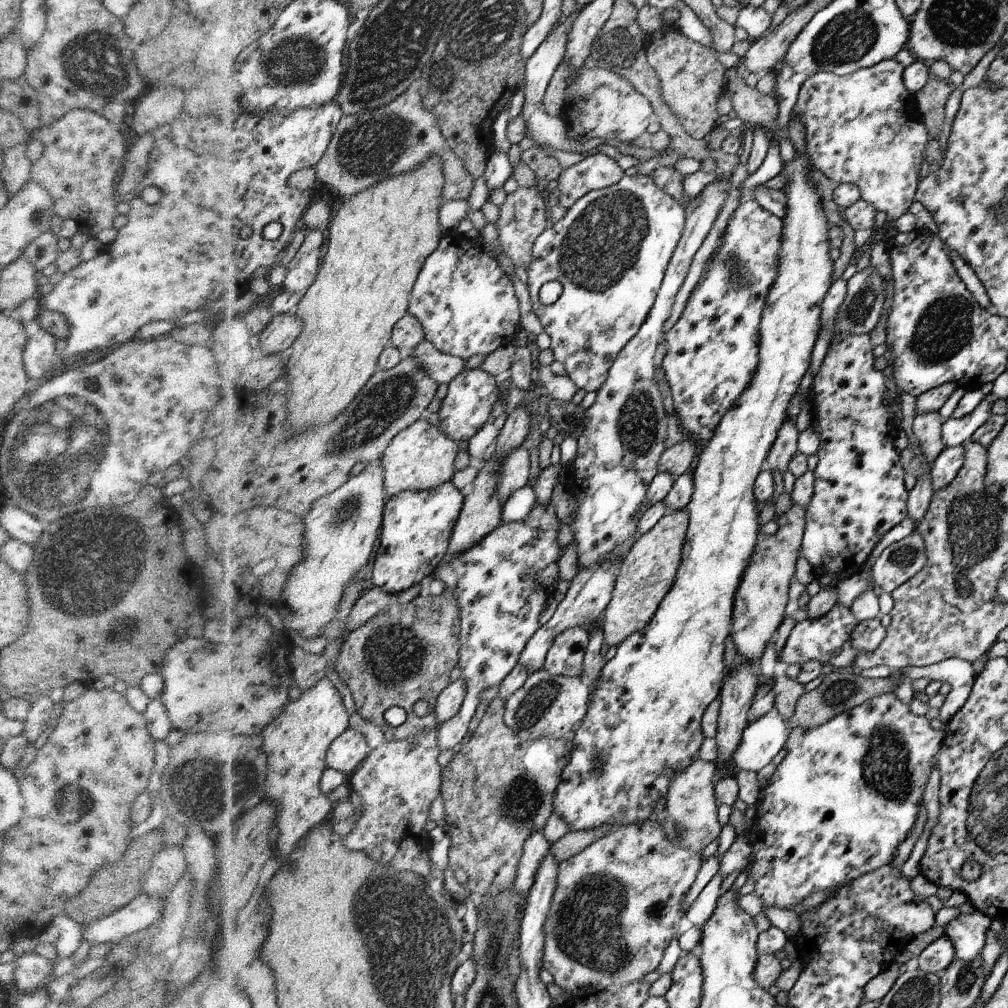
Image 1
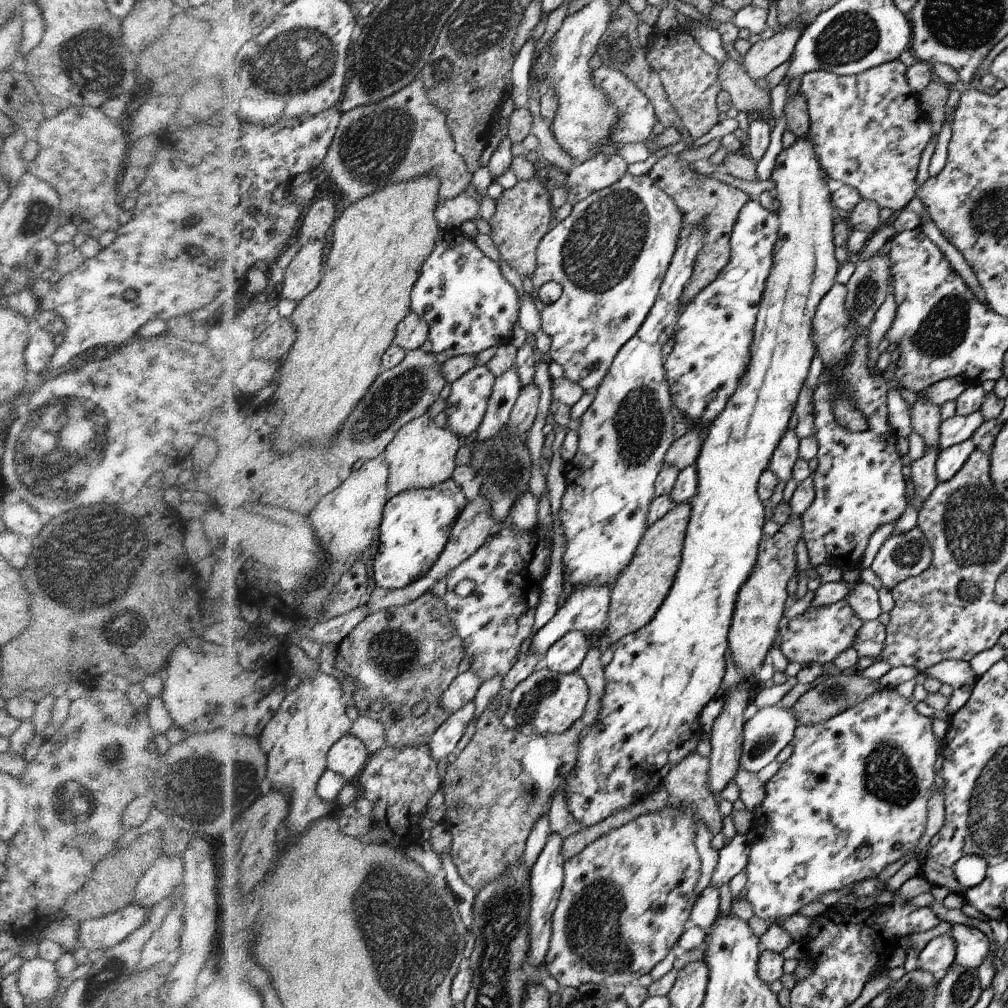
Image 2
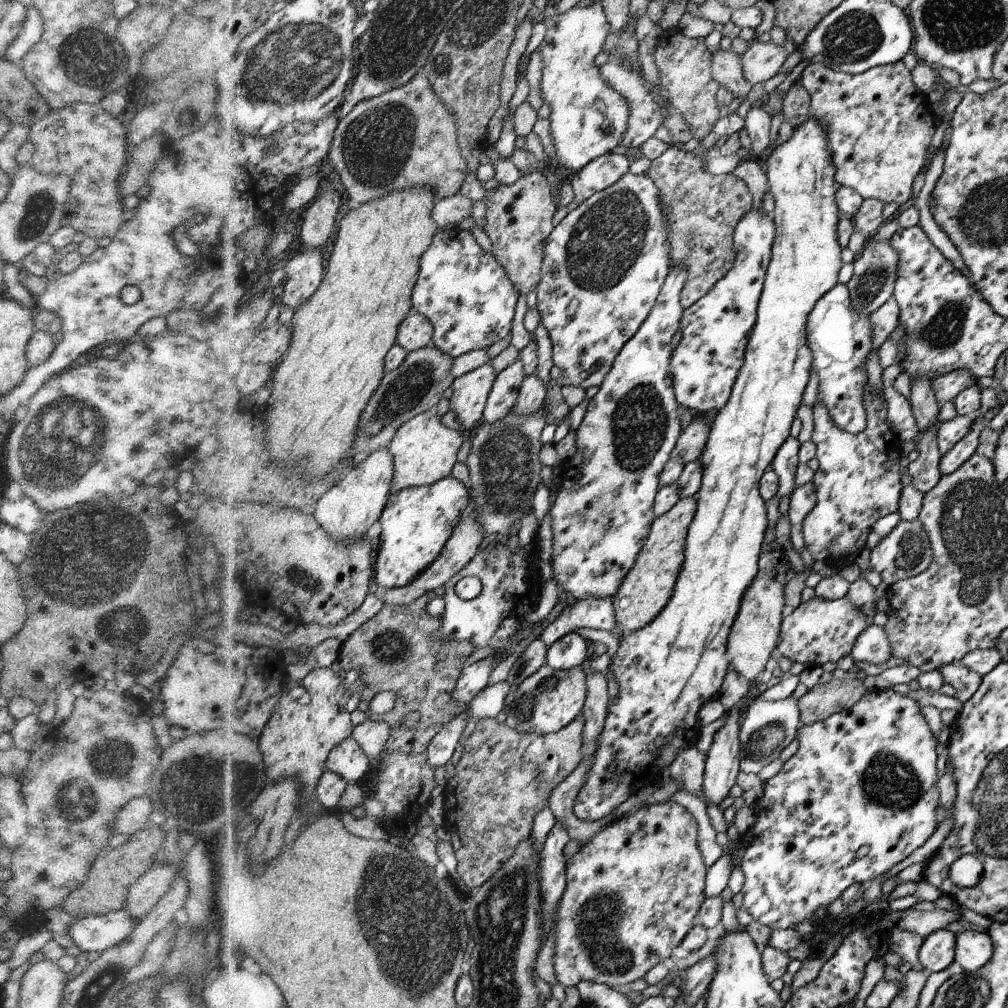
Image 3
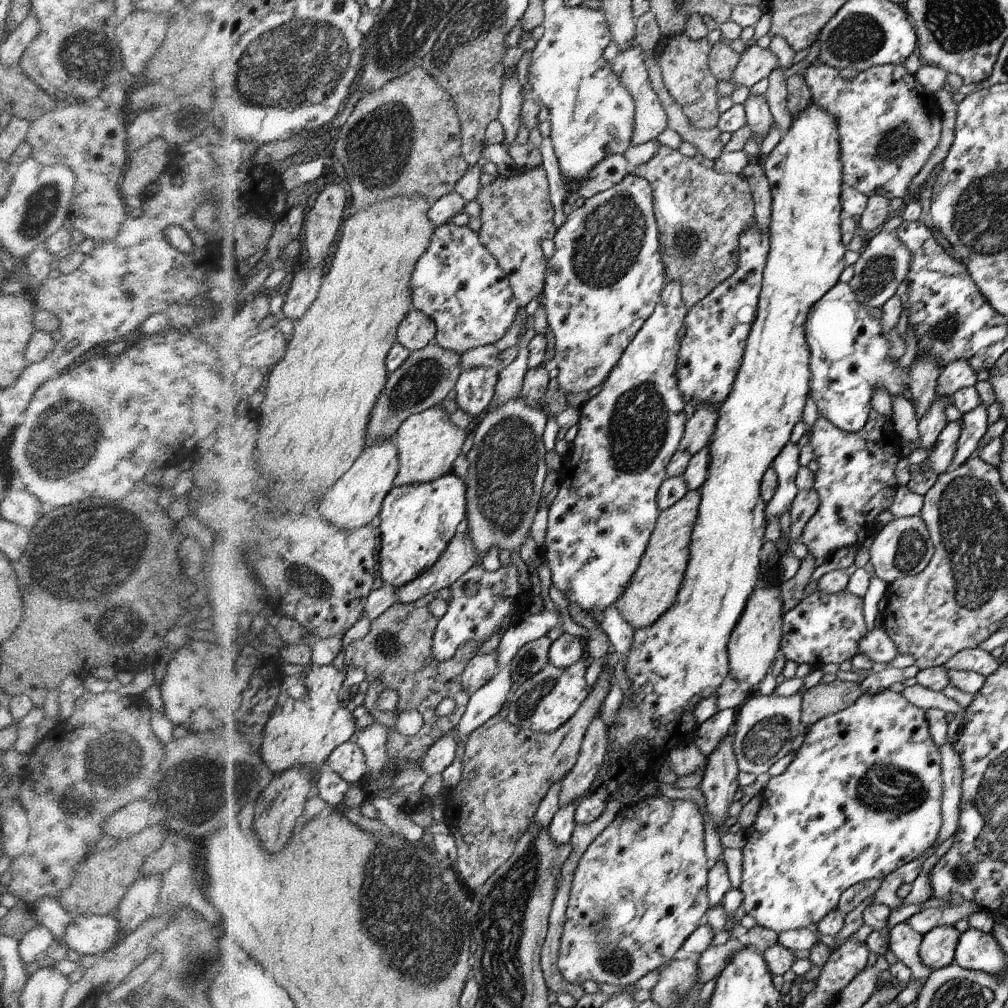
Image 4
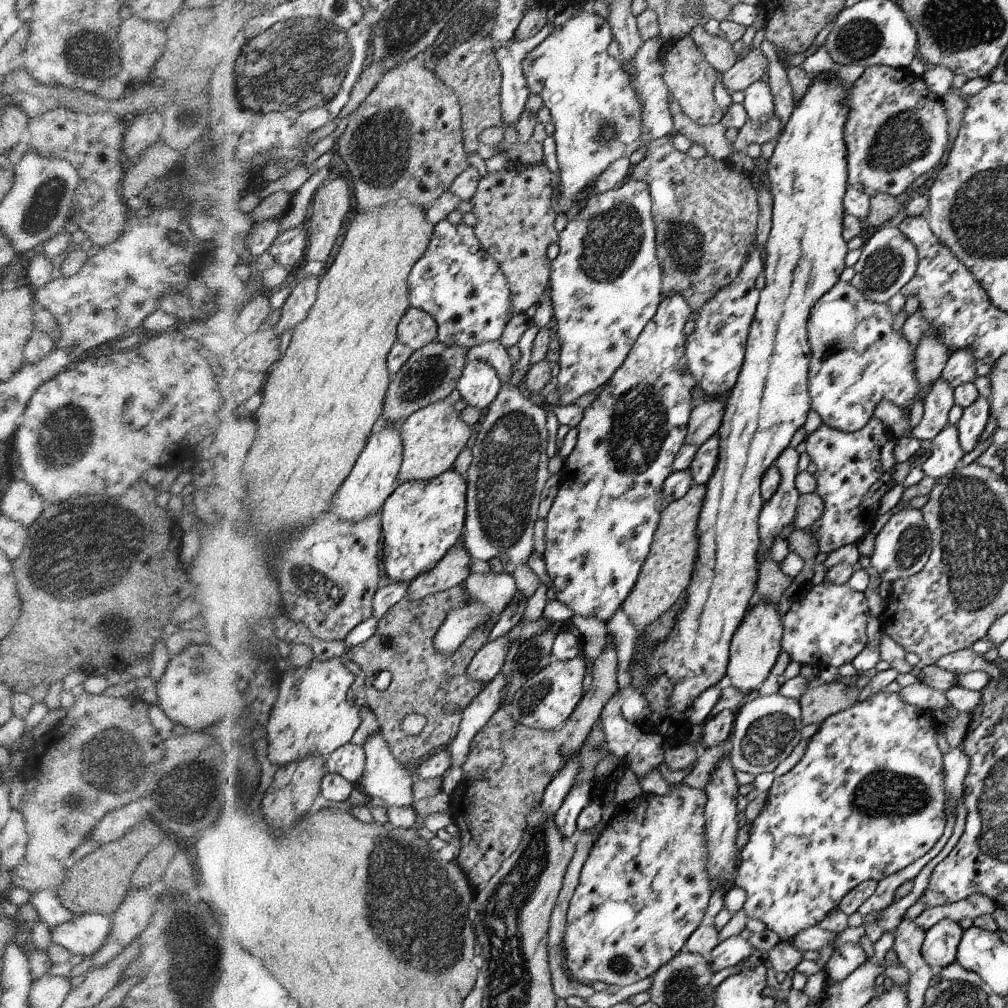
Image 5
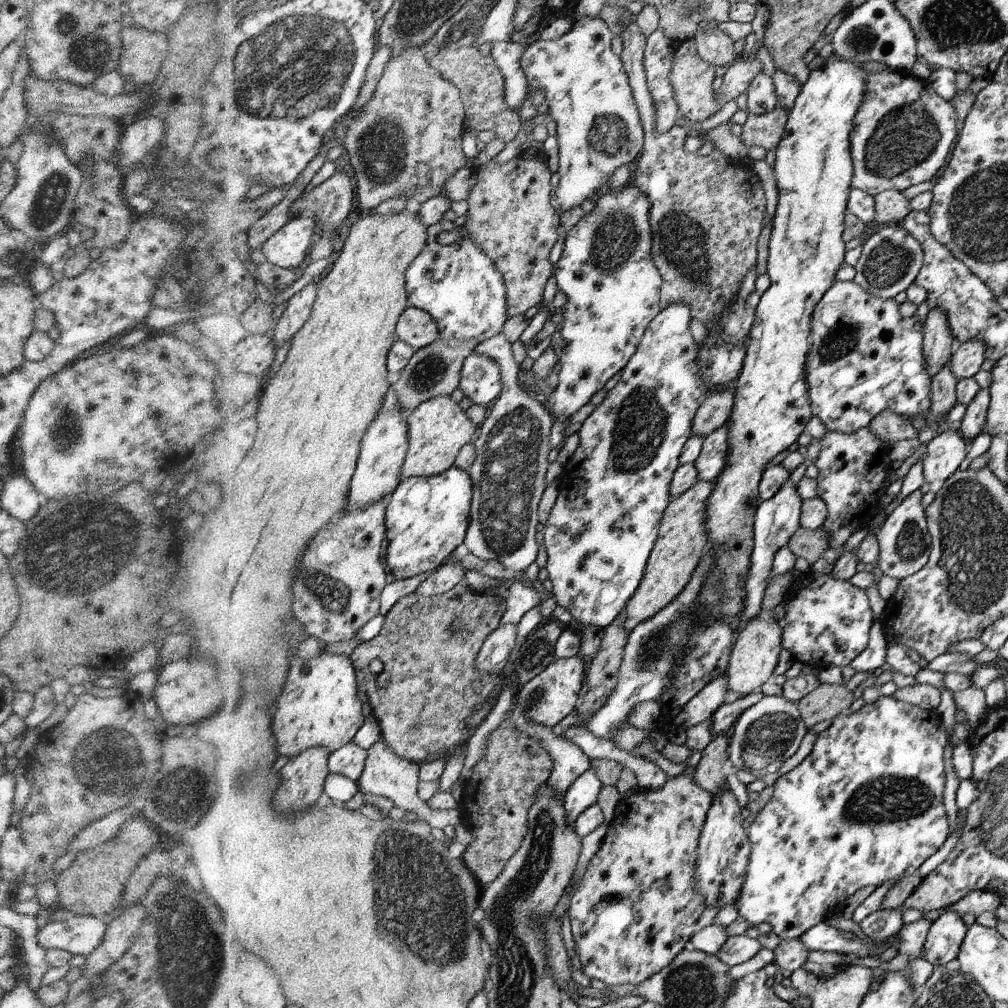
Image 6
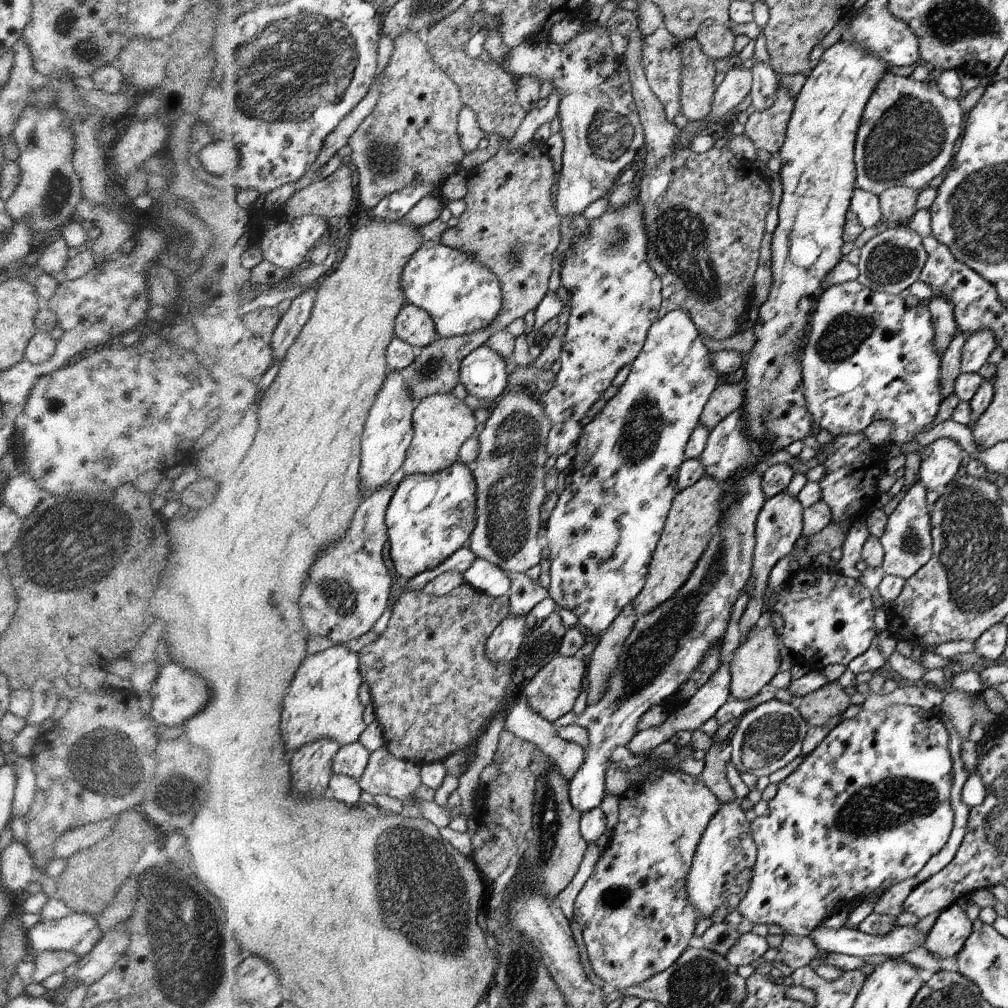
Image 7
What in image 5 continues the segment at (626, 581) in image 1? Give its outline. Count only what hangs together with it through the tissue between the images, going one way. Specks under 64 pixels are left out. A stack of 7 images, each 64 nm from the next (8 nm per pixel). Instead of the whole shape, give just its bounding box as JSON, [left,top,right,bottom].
[621,484,706,633]

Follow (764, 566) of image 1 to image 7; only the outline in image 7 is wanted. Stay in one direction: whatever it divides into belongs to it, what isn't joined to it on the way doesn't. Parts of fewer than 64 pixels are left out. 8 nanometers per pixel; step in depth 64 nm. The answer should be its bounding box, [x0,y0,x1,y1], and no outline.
[730,624,780,700]

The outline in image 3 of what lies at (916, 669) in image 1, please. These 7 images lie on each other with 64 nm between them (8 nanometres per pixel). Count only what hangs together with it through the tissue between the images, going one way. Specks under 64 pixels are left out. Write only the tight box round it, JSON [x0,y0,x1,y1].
[938,662,983,702]

